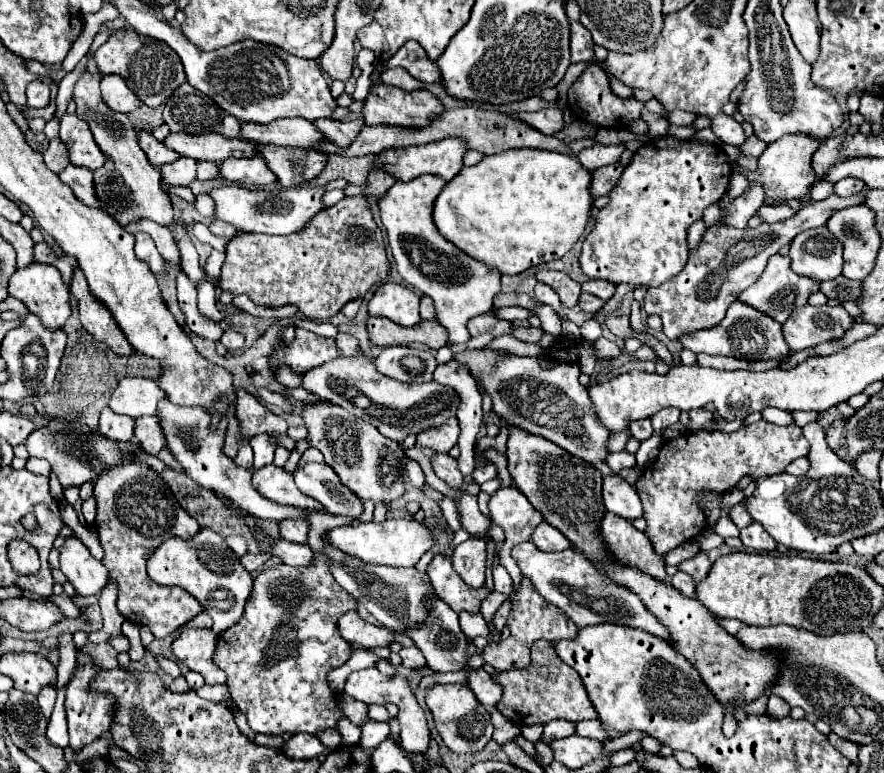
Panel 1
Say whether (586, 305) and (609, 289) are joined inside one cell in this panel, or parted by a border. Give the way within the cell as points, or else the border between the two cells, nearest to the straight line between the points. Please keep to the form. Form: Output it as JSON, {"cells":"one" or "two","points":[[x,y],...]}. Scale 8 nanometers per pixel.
{"cells":"two","points":[[581,291],[589,292],[594,296],[598,296],[598,298],[604,300],[605,303]]}

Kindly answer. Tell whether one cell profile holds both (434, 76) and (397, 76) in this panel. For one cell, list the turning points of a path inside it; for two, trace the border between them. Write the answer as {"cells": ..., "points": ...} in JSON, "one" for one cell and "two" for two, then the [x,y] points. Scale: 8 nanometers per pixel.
{"cells":"two","points":[[387,67],[402,67],[410,73],[410,76],[422,82],[423,85]]}

